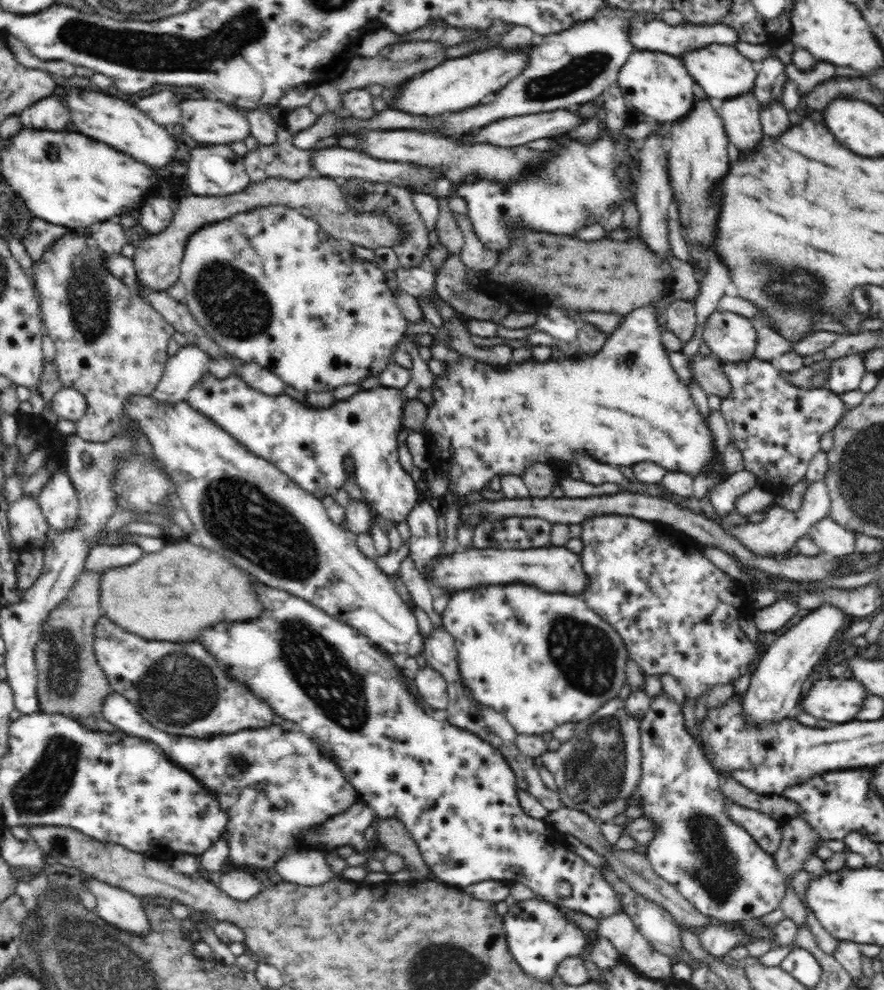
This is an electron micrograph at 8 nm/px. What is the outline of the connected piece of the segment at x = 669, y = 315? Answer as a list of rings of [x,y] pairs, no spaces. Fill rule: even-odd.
[[[676,300],[666,308],[663,322],[667,331],[670,331],[682,341],[692,340],[696,330],[695,303],[692,300]]]

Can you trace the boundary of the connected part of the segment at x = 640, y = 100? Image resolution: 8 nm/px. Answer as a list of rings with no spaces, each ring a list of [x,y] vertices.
[[[635,49],[628,56],[626,64],[620,68],[616,85],[621,89],[623,99],[631,111],[642,112],[649,120],[668,127],[672,122],[684,118],[694,108],[694,83],[694,78],[690,76],[680,57],[653,50]]]

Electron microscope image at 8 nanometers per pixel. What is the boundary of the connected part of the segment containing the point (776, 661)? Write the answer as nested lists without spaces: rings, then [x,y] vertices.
[[[825,604],[824,607],[810,612],[770,646],[765,647],[758,666],[749,674],[749,687],[743,696],[743,711],[749,722],[757,726],[770,726],[774,722],[780,722],[782,718],[788,718],[792,708],[799,705],[802,684],[819,663],[830,642],[836,638],[836,634],[843,630],[842,622],[846,615],[838,607]]]

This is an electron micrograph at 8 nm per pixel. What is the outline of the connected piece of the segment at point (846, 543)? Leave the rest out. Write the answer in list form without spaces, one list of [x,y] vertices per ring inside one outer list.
[[[832,518],[818,520],[816,524],[810,526],[808,533],[812,542],[828,555],[844,558],[857,552],[854,532],[834,522]]]

